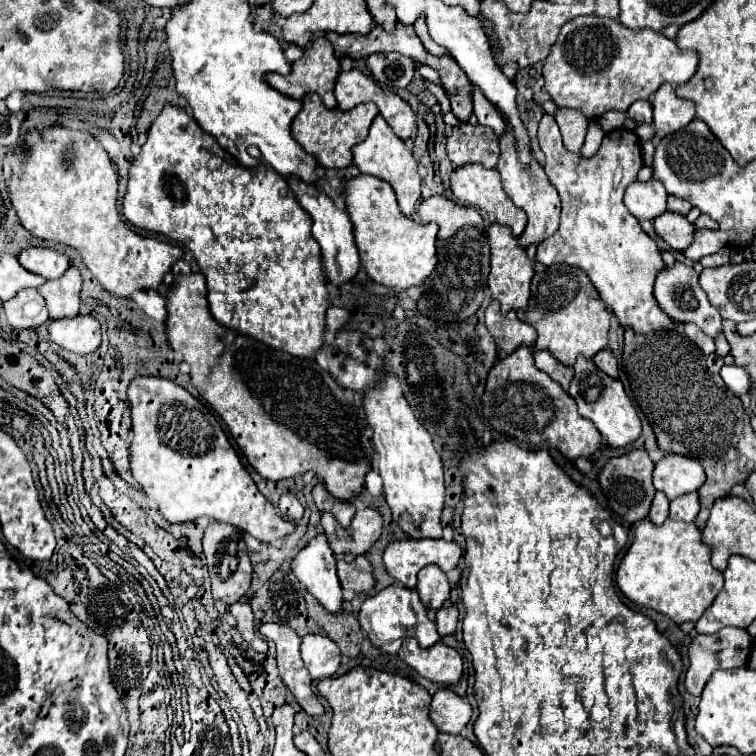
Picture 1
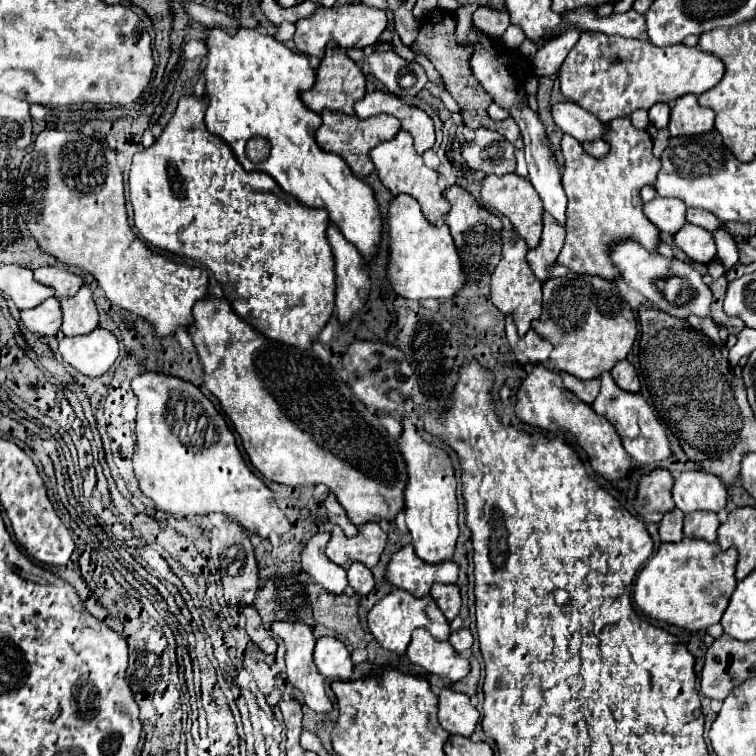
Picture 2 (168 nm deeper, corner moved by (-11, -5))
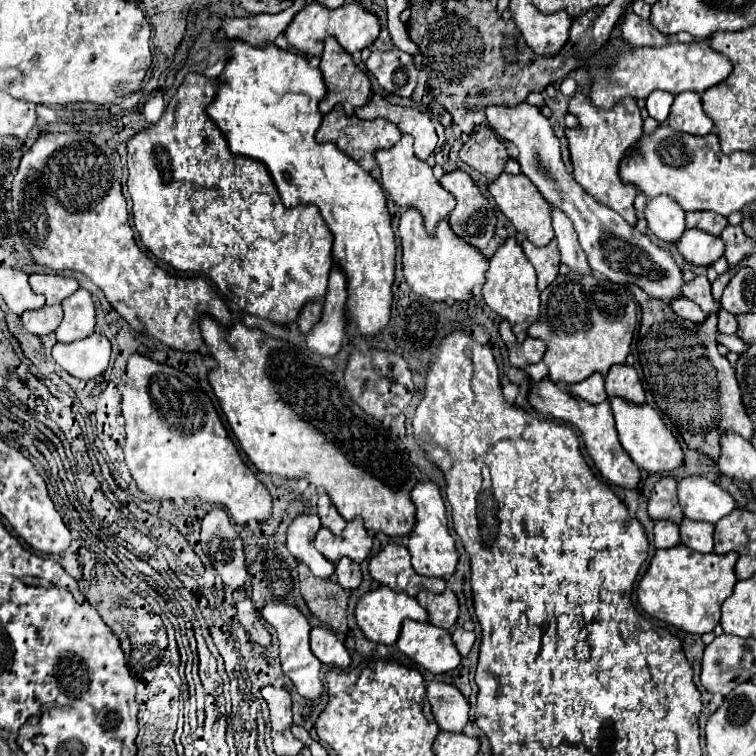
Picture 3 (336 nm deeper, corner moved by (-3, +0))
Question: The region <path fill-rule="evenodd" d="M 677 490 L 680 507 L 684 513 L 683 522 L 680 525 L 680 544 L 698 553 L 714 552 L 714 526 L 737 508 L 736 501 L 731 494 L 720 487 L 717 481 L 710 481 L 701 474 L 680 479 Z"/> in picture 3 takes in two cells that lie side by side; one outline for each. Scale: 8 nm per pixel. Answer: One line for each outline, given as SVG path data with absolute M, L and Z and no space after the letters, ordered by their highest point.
M700 475L686 476L677 484L678 500L684 517L715 526L737 508L736 501L716 481Z
M683 518L680 525L680 544L692 551L709 554L714 552L714 526L711 523Z

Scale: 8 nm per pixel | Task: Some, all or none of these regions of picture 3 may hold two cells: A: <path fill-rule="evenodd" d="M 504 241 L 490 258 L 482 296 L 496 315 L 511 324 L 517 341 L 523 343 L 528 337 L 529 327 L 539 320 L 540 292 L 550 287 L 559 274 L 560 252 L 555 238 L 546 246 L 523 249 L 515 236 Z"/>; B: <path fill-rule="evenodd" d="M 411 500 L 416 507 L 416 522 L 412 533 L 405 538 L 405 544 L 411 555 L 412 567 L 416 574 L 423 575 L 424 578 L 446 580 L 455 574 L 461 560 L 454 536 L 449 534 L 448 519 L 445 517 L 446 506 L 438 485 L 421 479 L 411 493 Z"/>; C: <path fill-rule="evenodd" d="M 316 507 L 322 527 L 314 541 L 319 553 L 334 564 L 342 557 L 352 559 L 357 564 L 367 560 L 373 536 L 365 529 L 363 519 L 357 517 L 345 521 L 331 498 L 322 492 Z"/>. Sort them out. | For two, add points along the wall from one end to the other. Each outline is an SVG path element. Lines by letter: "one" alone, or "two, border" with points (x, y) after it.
A: two, border (523, 249), (524, 255), (535, 271), (537, 277), (536, 285), (540, 291)
B: one
C: two, border (347, 521), (338, 534), (333, 534), (326, 528), (322, 528)

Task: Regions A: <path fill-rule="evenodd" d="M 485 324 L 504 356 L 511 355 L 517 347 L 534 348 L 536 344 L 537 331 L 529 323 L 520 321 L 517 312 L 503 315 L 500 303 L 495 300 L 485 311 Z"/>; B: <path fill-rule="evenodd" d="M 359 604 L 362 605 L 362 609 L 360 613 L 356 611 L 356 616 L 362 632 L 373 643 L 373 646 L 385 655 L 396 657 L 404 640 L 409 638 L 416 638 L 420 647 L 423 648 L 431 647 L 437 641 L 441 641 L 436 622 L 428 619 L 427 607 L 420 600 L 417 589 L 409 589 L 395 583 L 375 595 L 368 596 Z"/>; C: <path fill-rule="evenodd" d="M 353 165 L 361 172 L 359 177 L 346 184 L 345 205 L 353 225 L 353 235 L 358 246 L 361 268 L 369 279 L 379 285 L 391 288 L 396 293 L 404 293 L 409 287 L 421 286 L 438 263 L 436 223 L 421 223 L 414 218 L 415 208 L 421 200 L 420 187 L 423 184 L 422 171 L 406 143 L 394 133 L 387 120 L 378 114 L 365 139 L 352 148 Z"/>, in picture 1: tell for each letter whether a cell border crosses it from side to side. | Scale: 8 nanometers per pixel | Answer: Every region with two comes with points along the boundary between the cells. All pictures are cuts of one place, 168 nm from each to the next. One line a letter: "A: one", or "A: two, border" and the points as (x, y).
A: one
B: one
C: two, border (361, 174), (377, 176), (385, 180), (391, 186), (399, 208), (407, 216), (412, 217)

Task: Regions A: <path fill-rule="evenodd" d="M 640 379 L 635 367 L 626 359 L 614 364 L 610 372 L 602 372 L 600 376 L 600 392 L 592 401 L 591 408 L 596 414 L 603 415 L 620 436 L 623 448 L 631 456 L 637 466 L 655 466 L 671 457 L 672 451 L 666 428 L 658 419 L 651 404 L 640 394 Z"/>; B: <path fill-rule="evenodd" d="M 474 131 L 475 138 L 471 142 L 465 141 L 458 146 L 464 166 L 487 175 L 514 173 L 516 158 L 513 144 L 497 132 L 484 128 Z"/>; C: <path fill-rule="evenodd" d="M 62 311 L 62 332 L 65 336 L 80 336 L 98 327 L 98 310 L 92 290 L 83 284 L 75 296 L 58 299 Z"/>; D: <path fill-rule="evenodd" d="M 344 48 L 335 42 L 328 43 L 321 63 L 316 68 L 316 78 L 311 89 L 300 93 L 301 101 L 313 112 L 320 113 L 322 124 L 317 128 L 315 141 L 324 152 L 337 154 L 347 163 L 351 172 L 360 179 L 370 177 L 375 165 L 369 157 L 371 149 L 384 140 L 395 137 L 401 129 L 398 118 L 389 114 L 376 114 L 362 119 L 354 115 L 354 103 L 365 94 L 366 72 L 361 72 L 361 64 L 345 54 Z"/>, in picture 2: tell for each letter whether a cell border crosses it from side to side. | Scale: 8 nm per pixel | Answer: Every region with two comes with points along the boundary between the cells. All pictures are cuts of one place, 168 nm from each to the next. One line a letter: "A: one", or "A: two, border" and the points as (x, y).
A: two, border (610, 372), (612, 379), (619, 387), (626, 391), (639, 392)
B: one
C: one
D: two, border (320, 113), (326, 108), (353, 115)

